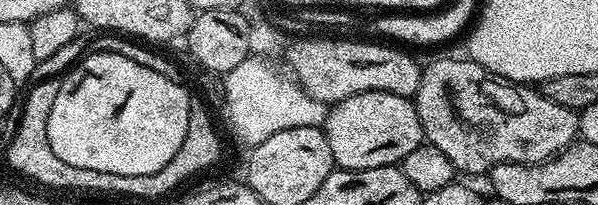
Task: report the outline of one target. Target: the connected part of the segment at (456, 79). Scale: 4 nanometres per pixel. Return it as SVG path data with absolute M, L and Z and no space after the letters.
M465 57L462 58L438 58L435 62L425 63L425 65L422 66L422 79L418 85L418 91L415 92L412 99L416 112L420 116L420 124L422 125L425 141L431 146L440 148L440 152L444 152L444 156L448 156L448 160L452 160L455 171L462 173L463 170L466 174L482 174L482 176L486 176L489 175L493 166L499 166L505 162L511 162L512 164L528 164L529 166L534 165L536 162L547 162L548 159L559 154L561 150L566 149L571 142L579 137L578 114L575 113L575 111L569 110L568 108L560 108L560 104L548 100L537 89L523 89L521 85L495 78L480 64L471 62Z

